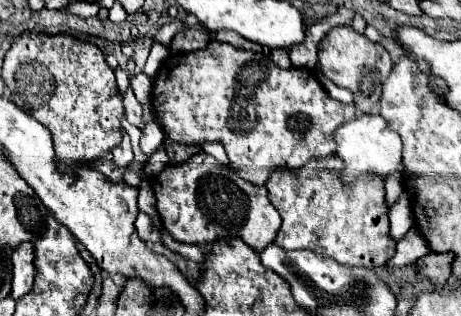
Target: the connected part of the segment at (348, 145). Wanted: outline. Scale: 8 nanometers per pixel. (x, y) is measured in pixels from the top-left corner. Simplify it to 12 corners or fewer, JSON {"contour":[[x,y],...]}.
{"contour":[[381,114],[333,132],[343,180],[387,178],[401,164],[401,138]]}

